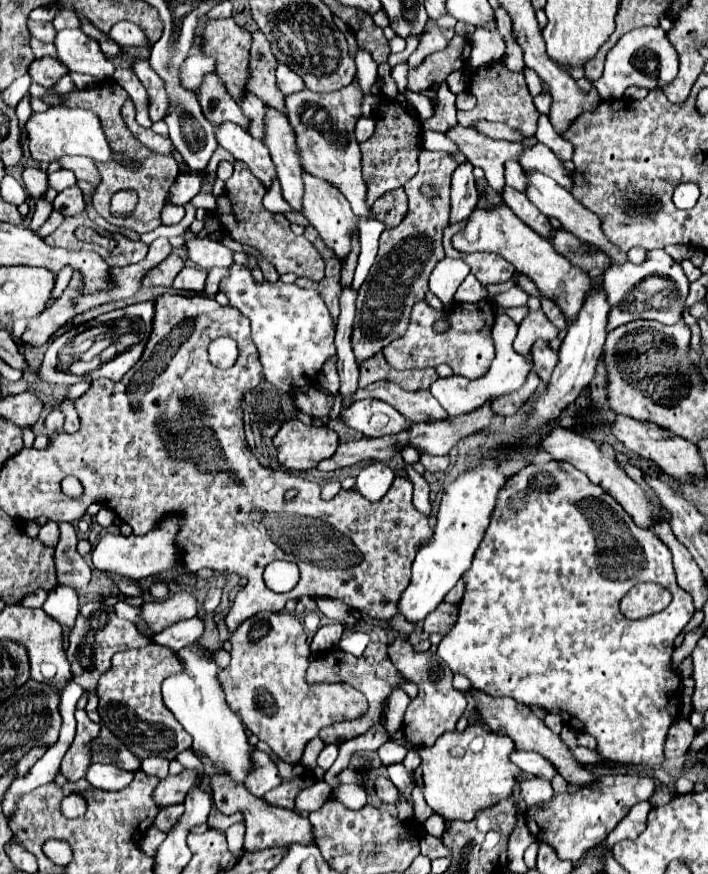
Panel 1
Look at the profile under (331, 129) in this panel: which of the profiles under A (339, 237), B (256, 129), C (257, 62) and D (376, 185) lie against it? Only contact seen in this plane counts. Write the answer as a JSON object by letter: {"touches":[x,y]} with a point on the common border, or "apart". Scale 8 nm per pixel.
{"A":{"touches":[336,188]},"B":"apart","C":{"touches":[285,105]},"D":{"touches":[363,176]}}

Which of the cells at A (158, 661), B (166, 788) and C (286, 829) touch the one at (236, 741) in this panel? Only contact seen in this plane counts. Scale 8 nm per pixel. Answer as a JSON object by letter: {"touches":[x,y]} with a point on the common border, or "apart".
{"A":{"touches":[169,709]},"B":"apart","C":{"touches":[218,768]}}

